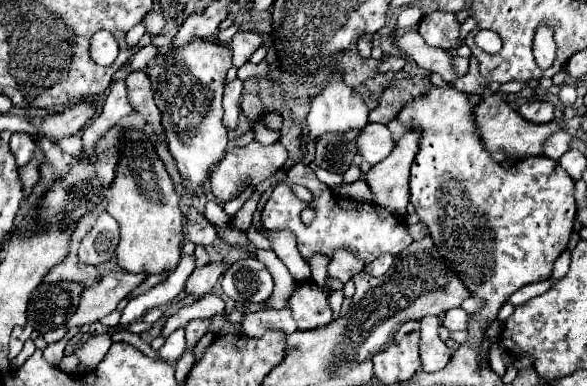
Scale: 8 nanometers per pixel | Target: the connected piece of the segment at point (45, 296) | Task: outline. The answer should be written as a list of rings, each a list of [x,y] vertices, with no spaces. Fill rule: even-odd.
[[[43,283],[29,301],[27,319],[39,333],[65,327],[77,309],[83,287],[79,283]]]

